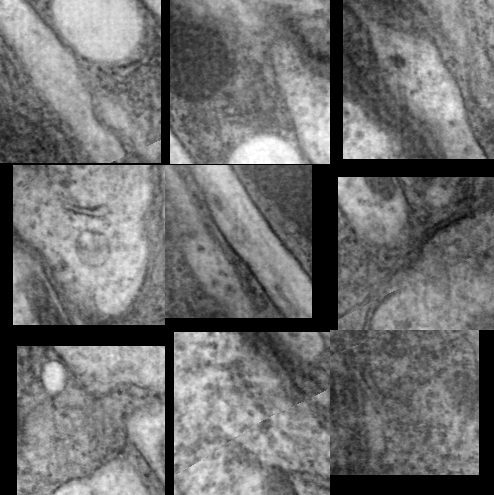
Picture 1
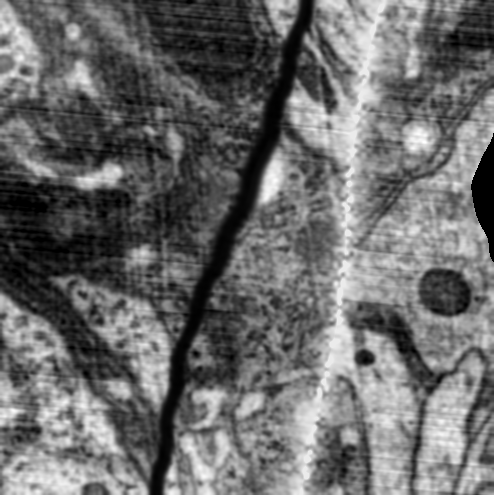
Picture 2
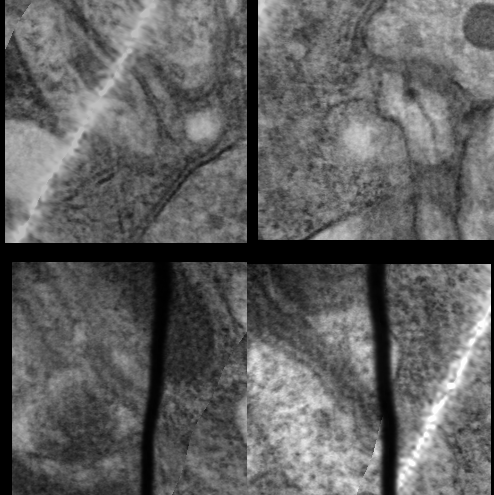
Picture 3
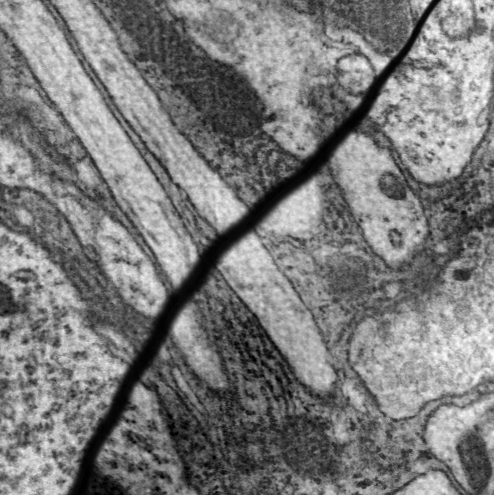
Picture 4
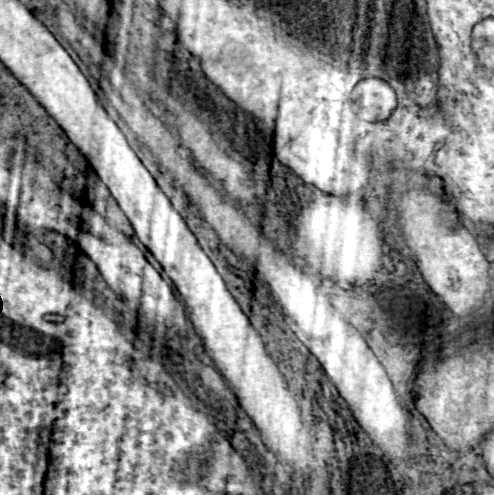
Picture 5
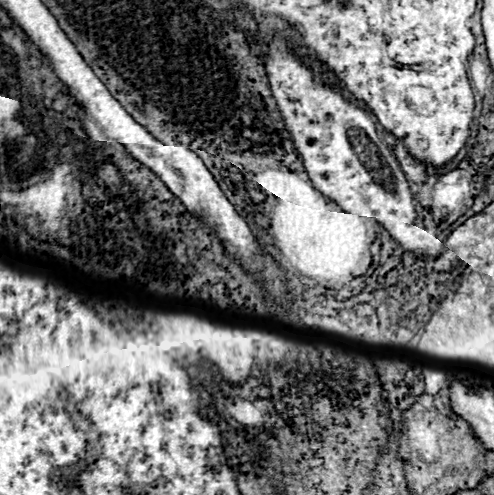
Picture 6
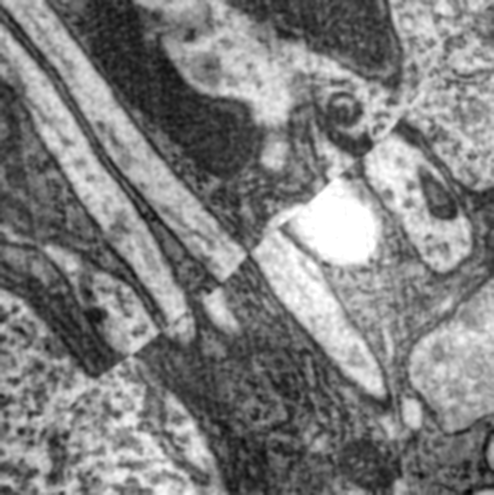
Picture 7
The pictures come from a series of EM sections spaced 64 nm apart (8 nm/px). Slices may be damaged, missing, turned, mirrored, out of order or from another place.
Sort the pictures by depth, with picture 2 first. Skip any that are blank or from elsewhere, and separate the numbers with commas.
2, 3, 6, 1, 7, 4, 5

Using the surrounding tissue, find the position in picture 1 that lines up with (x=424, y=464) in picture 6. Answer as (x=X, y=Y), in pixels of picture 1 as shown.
(x=37, y=457)

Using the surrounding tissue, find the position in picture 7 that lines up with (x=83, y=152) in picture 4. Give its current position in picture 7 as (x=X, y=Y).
(x=74, y=201)

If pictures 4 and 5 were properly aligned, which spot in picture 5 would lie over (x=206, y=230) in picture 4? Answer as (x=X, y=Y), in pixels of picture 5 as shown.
(x=229, y=259)

